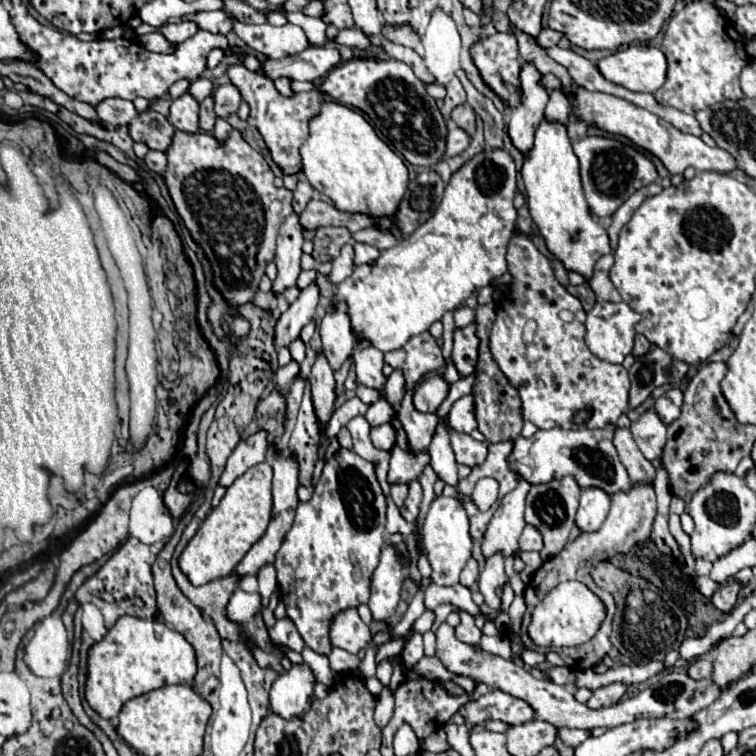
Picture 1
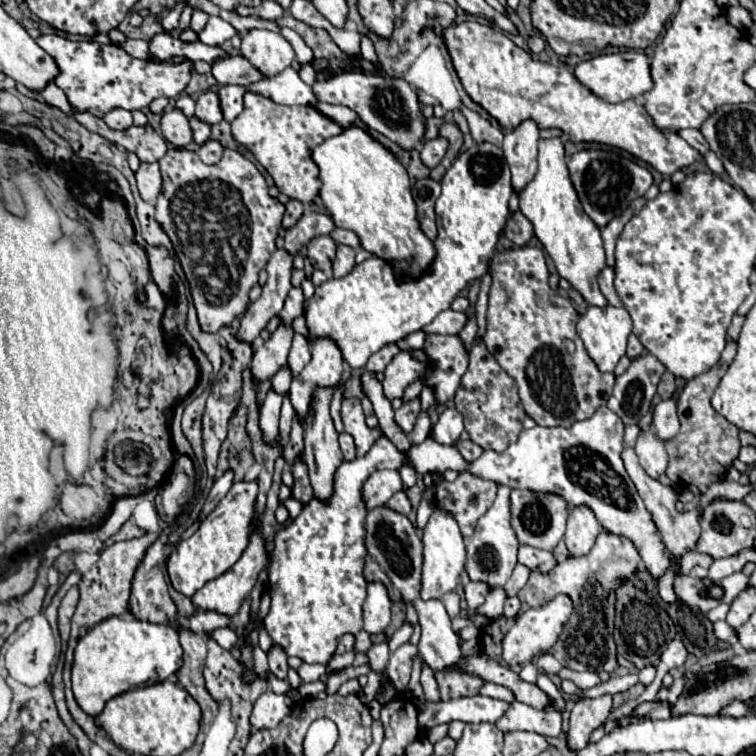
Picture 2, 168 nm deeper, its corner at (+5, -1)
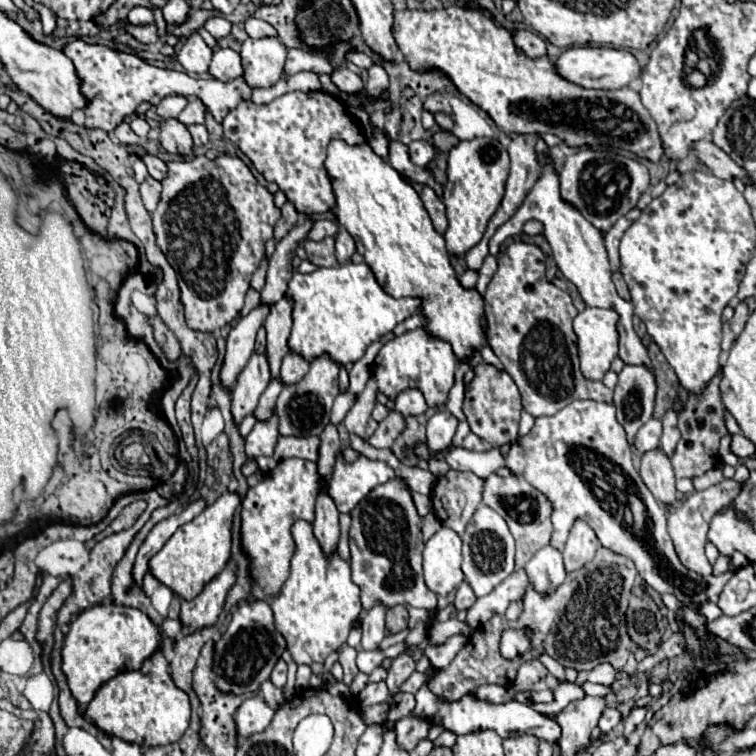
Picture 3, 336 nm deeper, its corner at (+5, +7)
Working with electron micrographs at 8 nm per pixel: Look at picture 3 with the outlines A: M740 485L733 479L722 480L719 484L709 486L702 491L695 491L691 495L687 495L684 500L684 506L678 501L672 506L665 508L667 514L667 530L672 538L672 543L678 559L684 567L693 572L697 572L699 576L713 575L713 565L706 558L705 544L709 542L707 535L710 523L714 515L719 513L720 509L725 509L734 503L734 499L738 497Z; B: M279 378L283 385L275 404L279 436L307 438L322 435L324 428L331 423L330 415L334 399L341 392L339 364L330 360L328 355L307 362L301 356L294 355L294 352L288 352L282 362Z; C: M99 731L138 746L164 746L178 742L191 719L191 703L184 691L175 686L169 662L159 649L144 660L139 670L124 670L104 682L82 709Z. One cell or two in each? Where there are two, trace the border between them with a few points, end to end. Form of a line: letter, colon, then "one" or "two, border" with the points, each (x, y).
A: one
B: two, border (310, 362), (308, 371), (296, 383), (283, 387)
C: one

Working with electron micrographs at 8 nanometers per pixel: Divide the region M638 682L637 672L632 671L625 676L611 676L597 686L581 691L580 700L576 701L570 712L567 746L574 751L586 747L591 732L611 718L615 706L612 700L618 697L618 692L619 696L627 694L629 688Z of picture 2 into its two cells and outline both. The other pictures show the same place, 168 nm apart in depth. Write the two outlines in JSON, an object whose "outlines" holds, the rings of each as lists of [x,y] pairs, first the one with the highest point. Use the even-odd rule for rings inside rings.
{"outlines":[[[[632,671],[625,676],[611,676],[610,679],[601,681],[597,686],[587,688],[579,693],[580,698],[589,699],[603,696],[604,694],[611,694],[614,697],[618,697],[622,694],[627,694],[629,688],[639,682],[639,678],[636,671]]],[[[604,694],[597,698],[580,698],[576,701],[567,725],[566,739],[570,749],[578,751],[588,745],[591,732],[611,718],[615,706],[612,700],[615,700],[613,695]]]]}

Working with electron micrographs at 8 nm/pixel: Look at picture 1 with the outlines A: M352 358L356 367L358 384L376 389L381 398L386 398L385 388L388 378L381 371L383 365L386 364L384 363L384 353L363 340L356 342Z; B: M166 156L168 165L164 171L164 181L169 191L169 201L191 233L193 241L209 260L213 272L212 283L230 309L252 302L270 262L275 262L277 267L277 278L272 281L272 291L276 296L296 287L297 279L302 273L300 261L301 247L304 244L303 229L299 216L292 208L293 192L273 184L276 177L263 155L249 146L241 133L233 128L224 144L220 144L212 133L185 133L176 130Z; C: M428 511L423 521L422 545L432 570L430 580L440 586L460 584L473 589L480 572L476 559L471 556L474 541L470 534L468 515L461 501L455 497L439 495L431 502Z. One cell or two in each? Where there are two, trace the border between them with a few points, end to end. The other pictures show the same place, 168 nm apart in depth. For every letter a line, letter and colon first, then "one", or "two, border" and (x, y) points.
A: one
B: two, border (293, 213), (281, 223), (277, 231), (274, 261)
C: two, border (471, 556), (459, 573), (459, 583)

